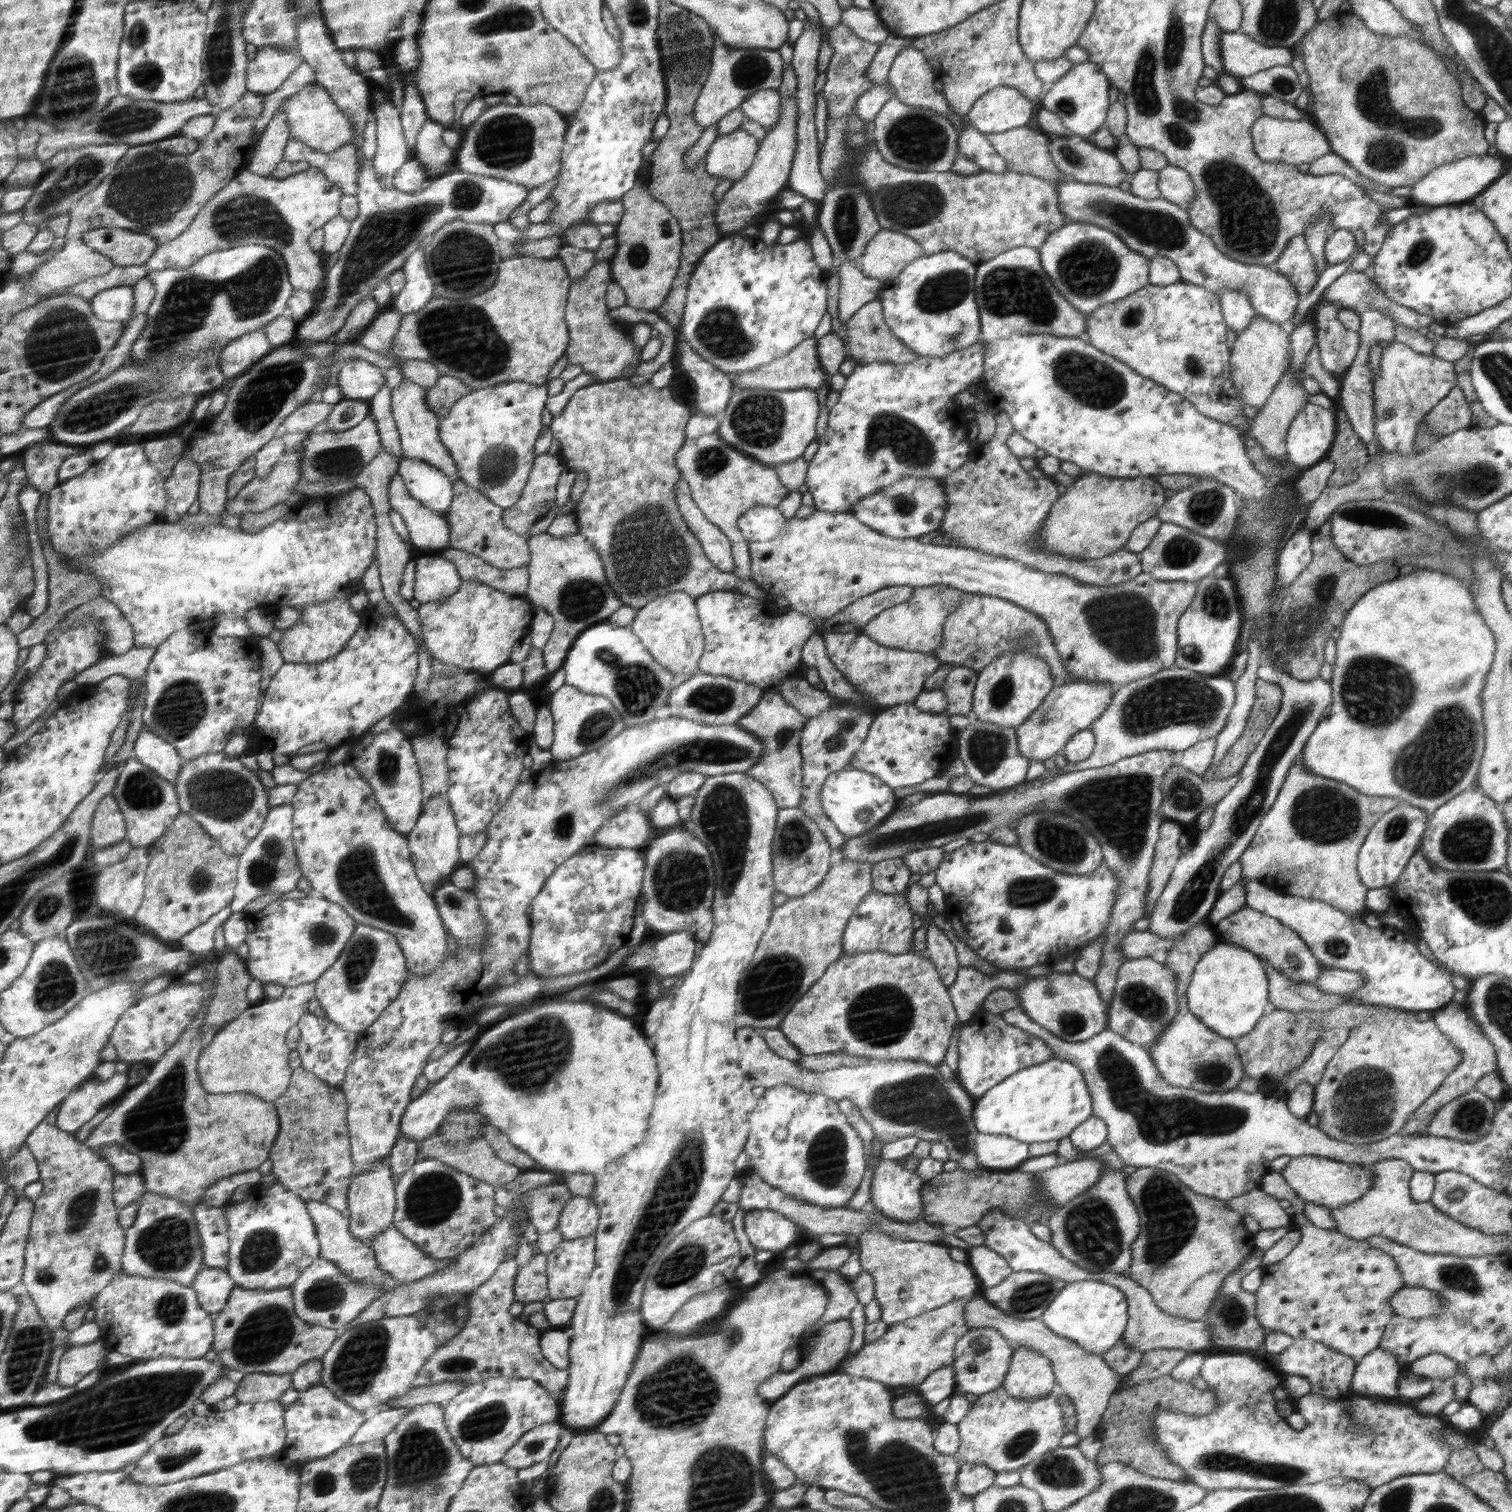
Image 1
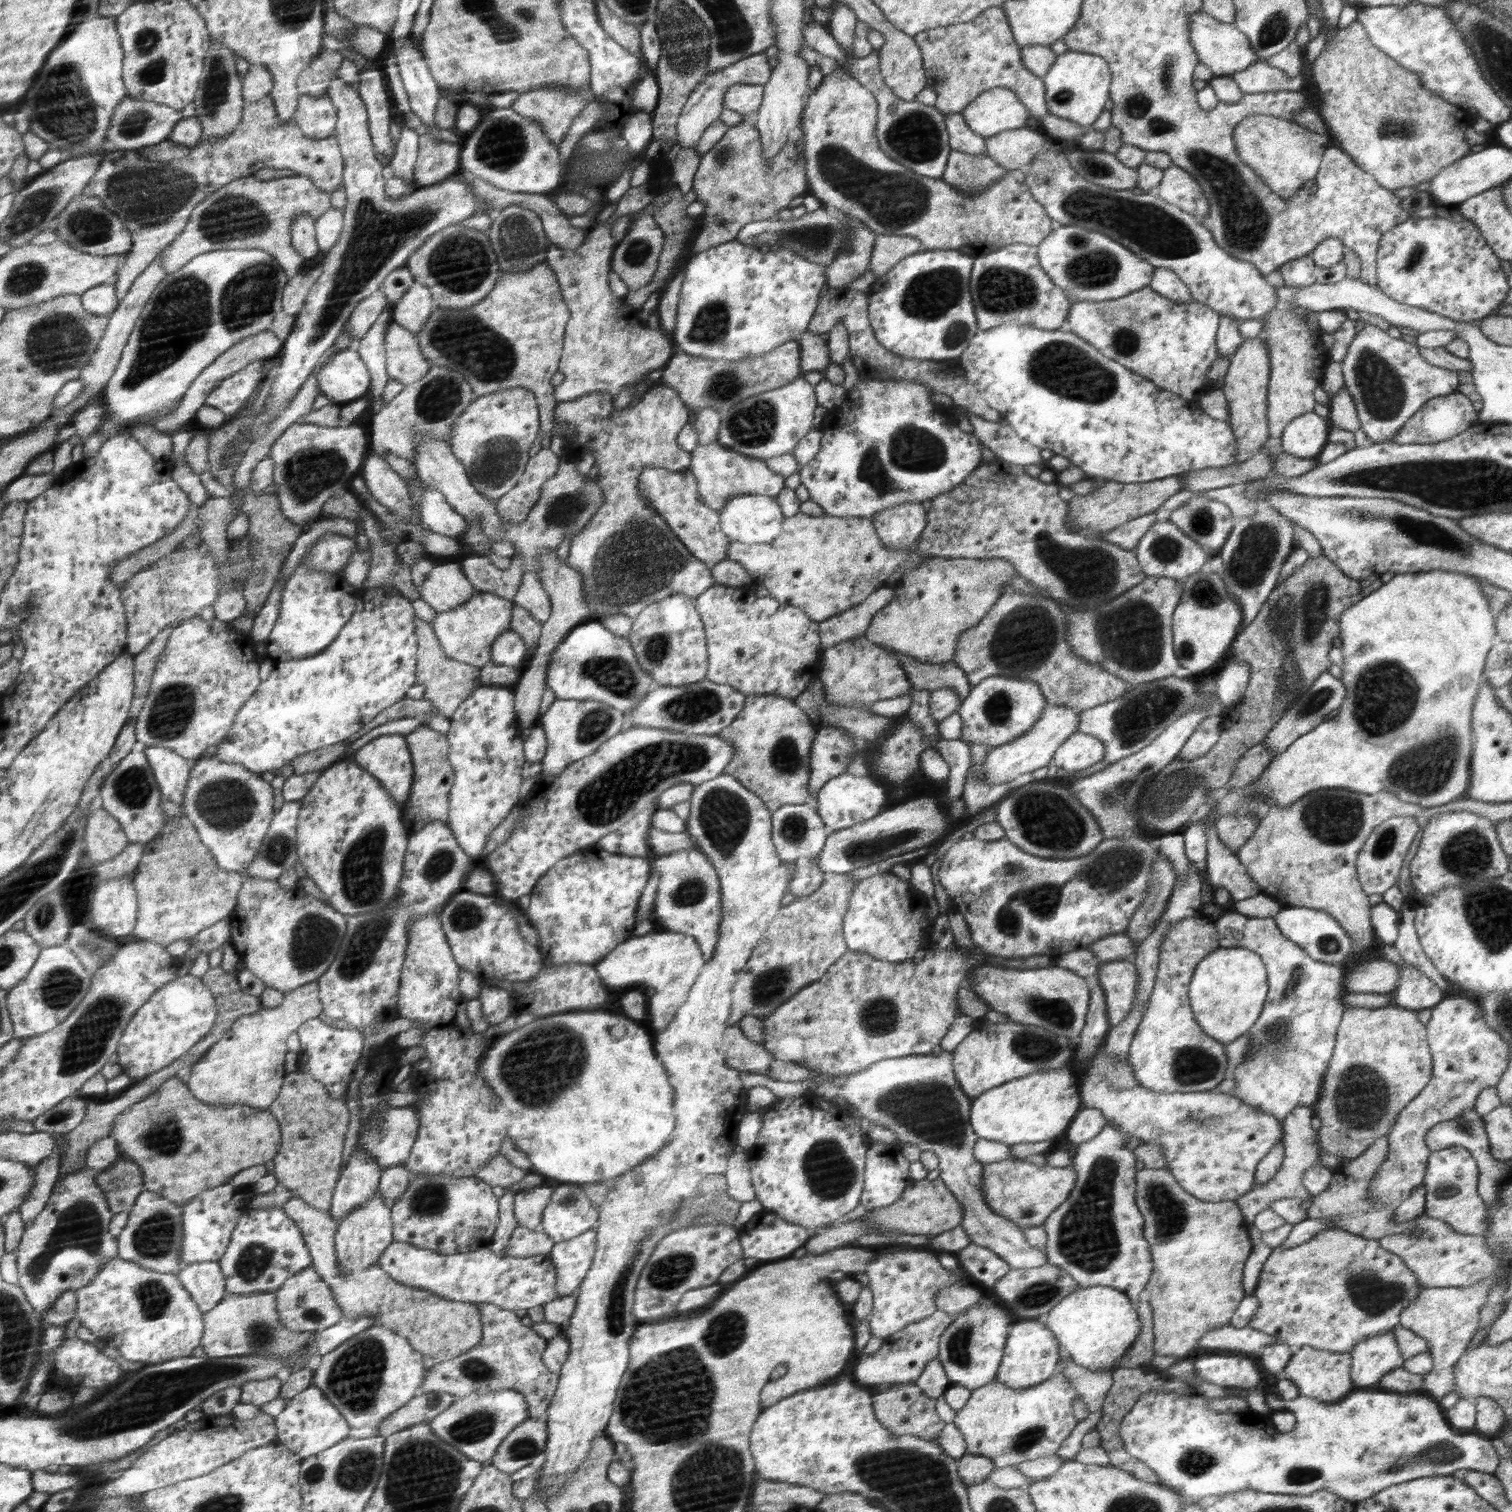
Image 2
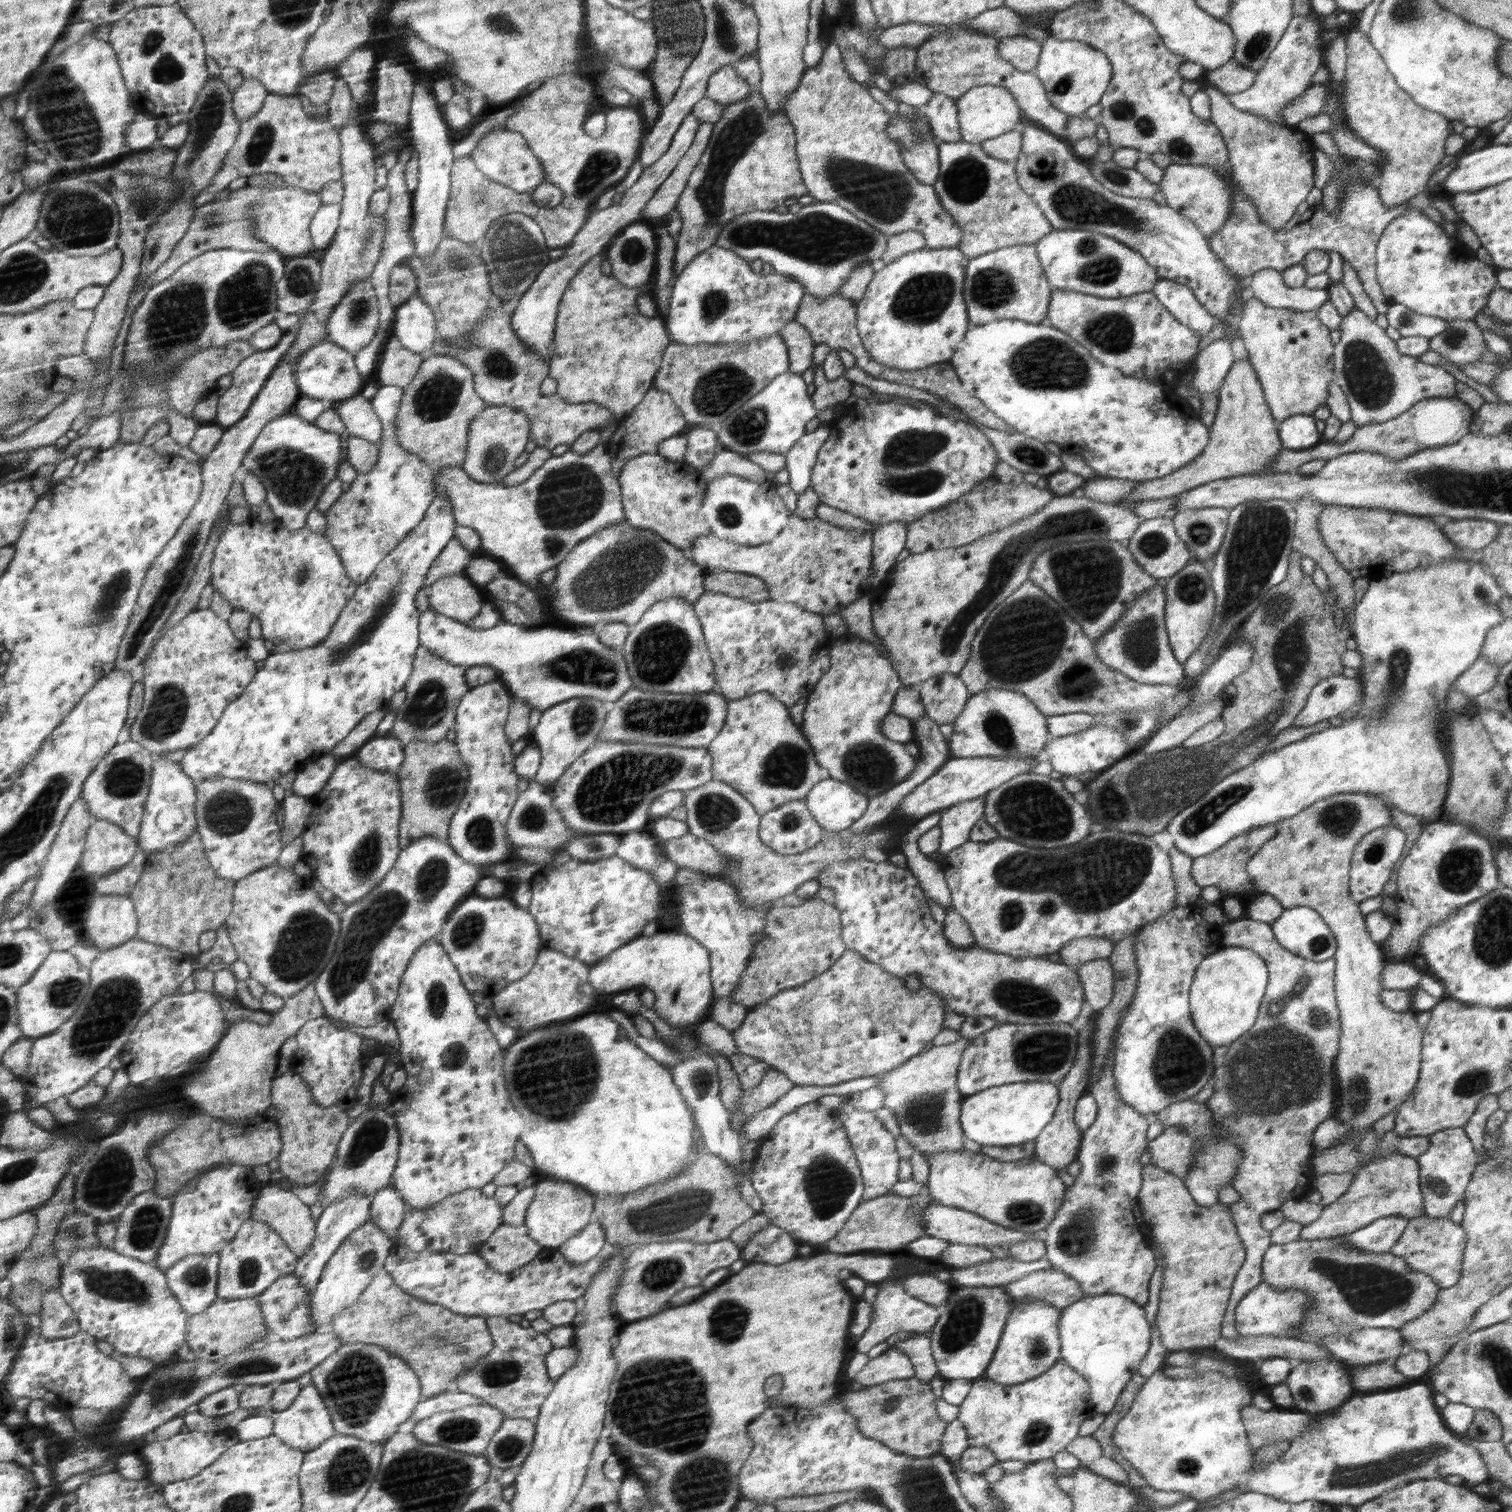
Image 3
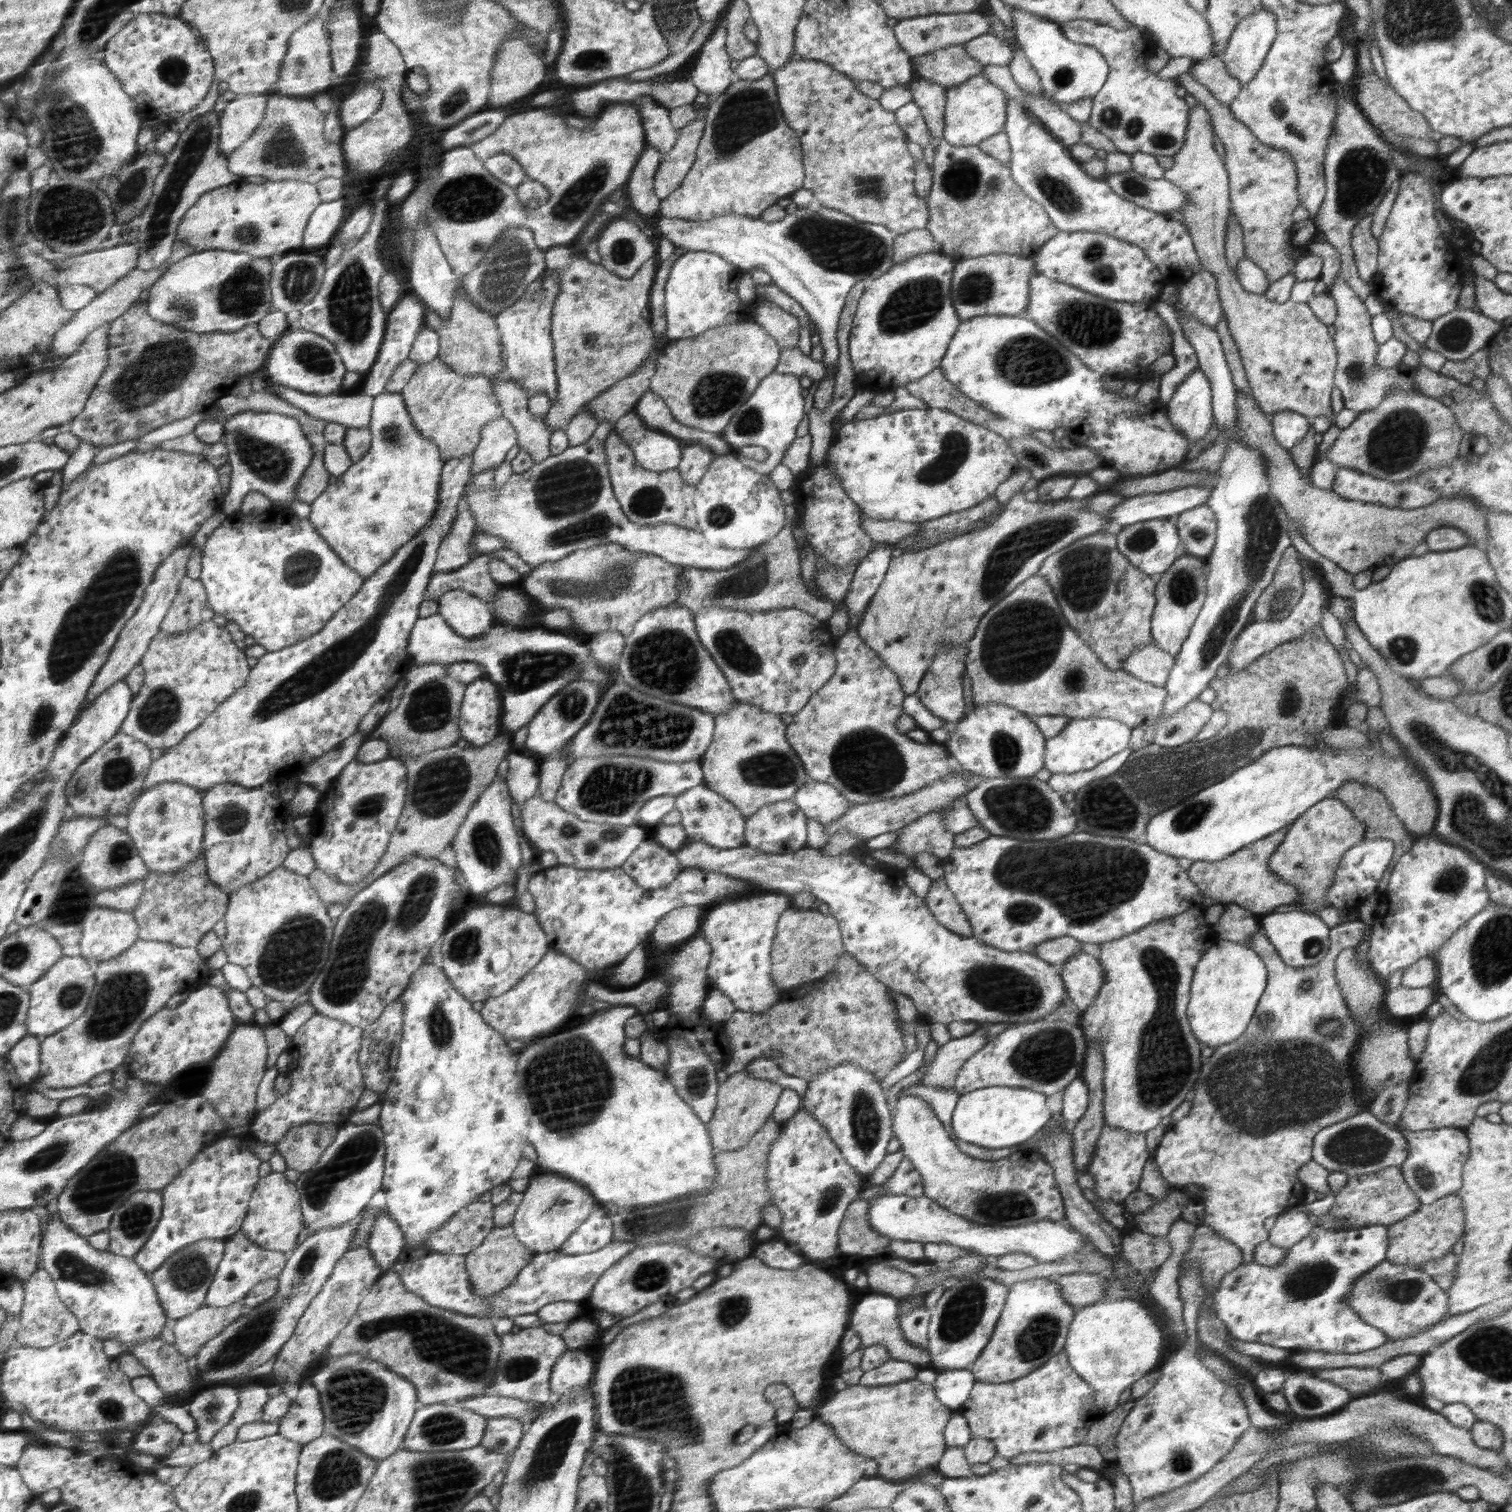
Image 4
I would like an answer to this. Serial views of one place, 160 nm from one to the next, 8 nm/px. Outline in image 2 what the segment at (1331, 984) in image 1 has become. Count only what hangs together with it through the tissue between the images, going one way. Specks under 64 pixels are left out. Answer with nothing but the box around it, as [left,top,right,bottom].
[1344,961,1401,993]

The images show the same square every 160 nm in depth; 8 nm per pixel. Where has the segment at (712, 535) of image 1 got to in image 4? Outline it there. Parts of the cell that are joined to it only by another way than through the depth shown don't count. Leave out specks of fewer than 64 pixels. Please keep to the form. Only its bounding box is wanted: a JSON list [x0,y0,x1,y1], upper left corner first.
[605,432,698,530]

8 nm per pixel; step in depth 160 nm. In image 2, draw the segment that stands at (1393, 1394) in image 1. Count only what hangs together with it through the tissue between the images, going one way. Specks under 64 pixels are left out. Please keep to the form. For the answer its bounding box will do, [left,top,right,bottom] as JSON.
[1349,1331,1404,1390]

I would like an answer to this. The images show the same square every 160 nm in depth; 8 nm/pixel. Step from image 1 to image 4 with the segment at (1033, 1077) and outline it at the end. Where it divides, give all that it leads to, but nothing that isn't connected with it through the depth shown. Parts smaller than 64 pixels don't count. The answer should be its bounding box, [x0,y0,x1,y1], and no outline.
[951,1087,1052,1148]

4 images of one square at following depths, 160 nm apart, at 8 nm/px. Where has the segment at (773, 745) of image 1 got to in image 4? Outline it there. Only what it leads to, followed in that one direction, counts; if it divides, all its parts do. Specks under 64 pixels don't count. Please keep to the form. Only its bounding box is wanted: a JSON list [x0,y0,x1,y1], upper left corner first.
[702,701,809,818]

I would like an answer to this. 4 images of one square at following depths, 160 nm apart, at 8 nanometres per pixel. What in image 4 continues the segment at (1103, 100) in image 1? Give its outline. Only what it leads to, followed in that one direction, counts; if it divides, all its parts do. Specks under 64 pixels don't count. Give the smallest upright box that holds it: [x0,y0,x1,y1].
[1012,7,1110,104]

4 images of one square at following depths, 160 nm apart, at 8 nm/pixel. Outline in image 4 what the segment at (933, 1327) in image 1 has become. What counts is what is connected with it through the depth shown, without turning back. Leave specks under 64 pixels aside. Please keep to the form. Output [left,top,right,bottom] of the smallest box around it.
[860,1360,918,1386]

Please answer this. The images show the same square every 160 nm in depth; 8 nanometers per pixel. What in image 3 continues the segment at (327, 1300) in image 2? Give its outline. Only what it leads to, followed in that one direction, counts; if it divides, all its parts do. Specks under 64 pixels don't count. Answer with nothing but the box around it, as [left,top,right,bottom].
[256,1273,316,1342]

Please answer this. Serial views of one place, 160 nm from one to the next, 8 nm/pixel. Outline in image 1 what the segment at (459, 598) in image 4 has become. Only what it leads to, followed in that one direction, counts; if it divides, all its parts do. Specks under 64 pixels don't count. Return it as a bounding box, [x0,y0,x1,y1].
[413,555,461,604]

